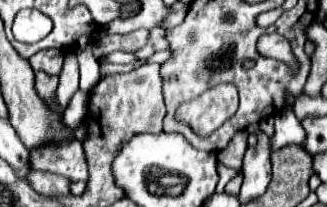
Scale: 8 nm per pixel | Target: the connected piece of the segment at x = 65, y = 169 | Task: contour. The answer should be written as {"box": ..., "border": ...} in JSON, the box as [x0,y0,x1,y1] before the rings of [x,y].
{"box":[30,130,88,182],"border":[[[72,130],[72,142],[64,142],[64,146],[42,146],[40,150],[30,150],[32,170],[56,172],[70,182],[88,178],[88,164],[82,152],[82,144],[76,140]]]}

